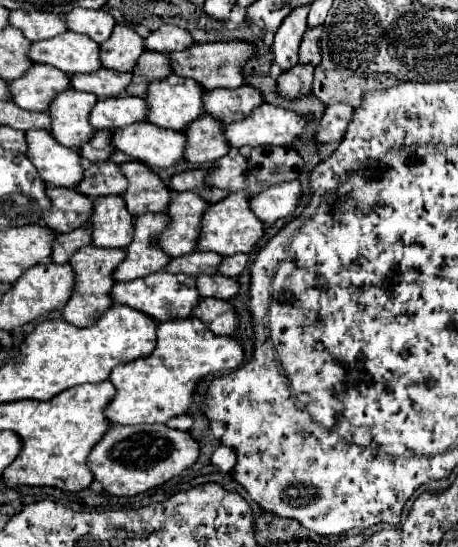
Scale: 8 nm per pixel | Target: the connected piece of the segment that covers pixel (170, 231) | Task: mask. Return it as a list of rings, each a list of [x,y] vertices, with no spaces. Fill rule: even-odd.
[[[193,191],[175,193],[173,201],[169,203],[169,209],[167,209],[171,223],[159,235],[157,247],[161,247],[161,251],[165,251],[171,259],[193,253],[195,245],[197,245],[201,217],[207,207],[209,207],[209,203],[205,203]]]

